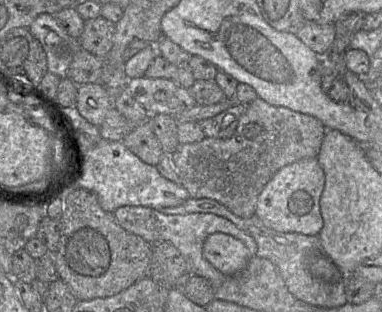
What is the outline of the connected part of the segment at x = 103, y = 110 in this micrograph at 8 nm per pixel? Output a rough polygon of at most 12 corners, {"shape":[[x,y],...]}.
{"shape":[[100,82],[79,85],[76,108],[100,126],[111,108]]}

